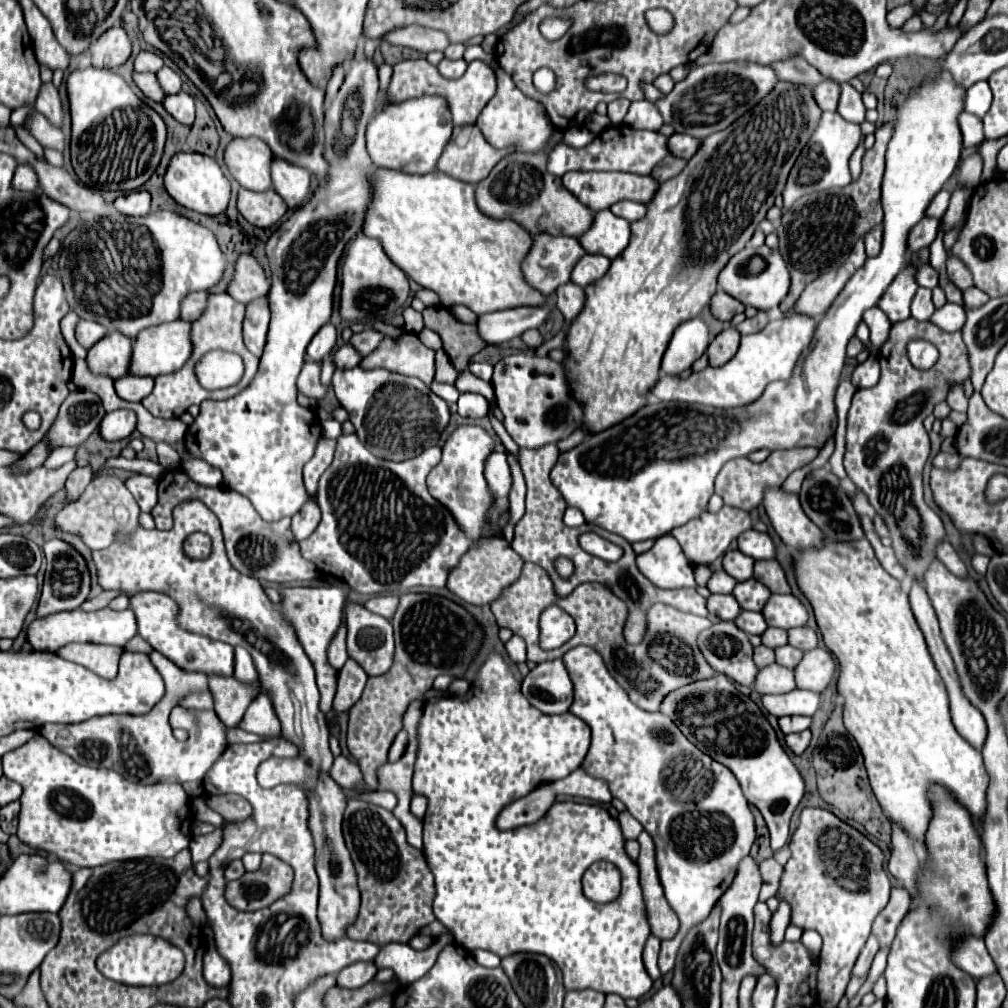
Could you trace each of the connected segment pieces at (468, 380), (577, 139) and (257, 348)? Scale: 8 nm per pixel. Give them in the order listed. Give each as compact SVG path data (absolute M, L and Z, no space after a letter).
M464 370L464 372L458 376L458 380L456 380L456 384L454 384L454 386L456 386L460 392L478 392L478 394L486 396L486 398L488 398L490 408L493 408L493 415L499 421L503 422L503 415L495 403L494 390L492 390L492 386L488 386L488 382L484 384L480 378L476 378L474 374L470 374L470 370Z
M572 126L564 130L564 140L568 146L586 146L596 138L596 134L592 134L586 126Z
M256 298L256 302L248 302L246 318L244 318L244 344L254 356L262 356L266 334L270 322L270 306L268 298Z

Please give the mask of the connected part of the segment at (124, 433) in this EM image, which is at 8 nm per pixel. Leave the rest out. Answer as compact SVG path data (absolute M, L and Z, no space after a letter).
M116 410L116 412L108 412L102 418L98 426L98 434L106 442L116 442L128 438L134 432L134 428L136 428L136 414L130 410Z

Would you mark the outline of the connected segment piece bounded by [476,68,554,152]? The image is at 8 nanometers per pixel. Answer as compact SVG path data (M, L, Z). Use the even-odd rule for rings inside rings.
M498 68L496 70L496 78L498 78L498 92L496 96L486 104L486 108L482 110L482 114L476 120L476 126L482 130L484 138L494 146L494 148L506 148L516 144L518 152L536 152L536 150L544 150L546 142L554 130L544 106L540 106L540 102L528 98L526 94L522 94L516 84L512 82L512 78Z

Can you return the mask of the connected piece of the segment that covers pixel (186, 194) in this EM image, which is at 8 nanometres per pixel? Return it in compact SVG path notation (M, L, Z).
M178 152L172 156L164 174L164 188L176 200L176 204L210 216L222 214L230 200L230 182L222 174L216 160L194 152Z

